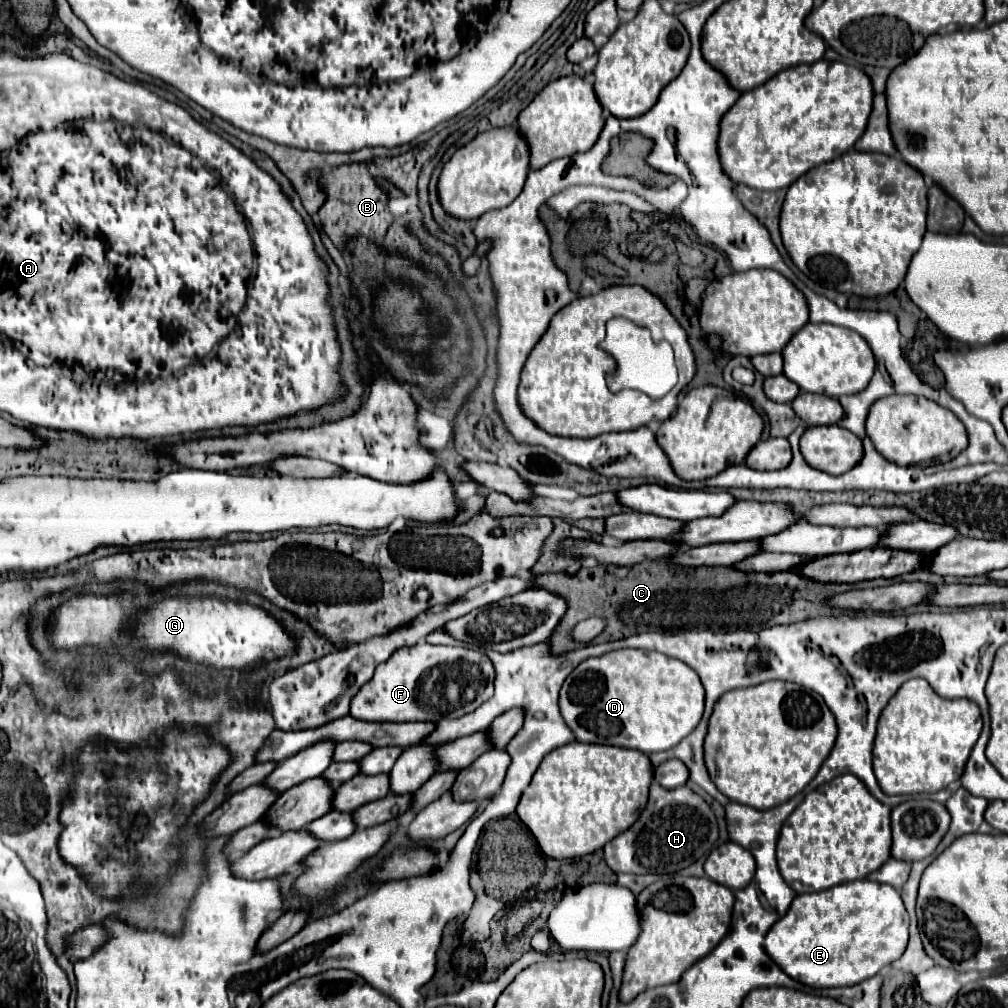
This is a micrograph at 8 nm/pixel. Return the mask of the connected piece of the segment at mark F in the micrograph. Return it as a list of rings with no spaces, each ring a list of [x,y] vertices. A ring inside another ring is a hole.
[[[444,630],[429,634],[425,643],[412,647],[402,647],[392,653],[392,657],[380,663],[374,677],[358,691],[352,699],[350,715],[362,721],[440,721],[444,717],[462,717],[478,709],[494,693],[496,671],[488,655],[468,648],[469,642],[454,639]]]

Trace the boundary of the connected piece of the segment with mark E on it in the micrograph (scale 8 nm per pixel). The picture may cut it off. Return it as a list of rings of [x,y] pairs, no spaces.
[[[868,879],[842,883],[818,893],[796,895],[788,913],[778,919],[764,939],[764,949],[768,955],[780,965],[784,973],[792,979],[802,981],[810,987],[826,989],[826,987],[848,987],[856,985],[868,977],[874,977],[884,965],[894,963],[902,957],[908,947],[908,927],[910,917],[904,909],[904,901],[892,885],[880,885]]]

